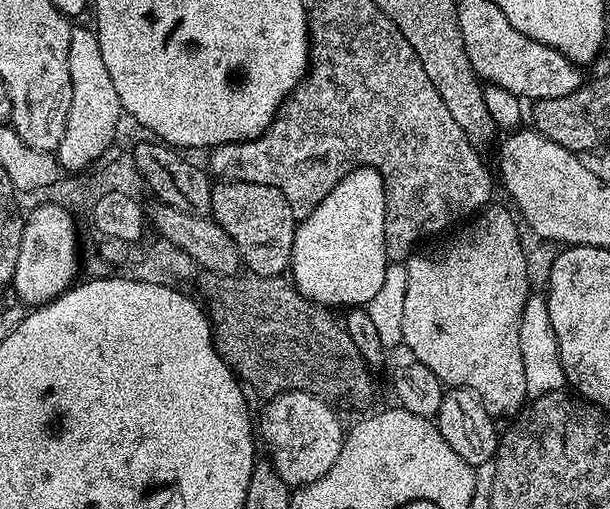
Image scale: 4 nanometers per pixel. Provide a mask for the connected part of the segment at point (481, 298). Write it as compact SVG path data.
M489 206L471 222L465 223L461 227L465 228L453 240L446 241L440 252L428 252L425 256L413 254L406 261L408 277L403 303L403 347L412 351L411 359L415 363L434 370L445 386L473 392L493 418L515 417L529 399L526 370L522 370L522 346L518 342L518 326L530 291L528 256L520 241L521 225L509 212Z

